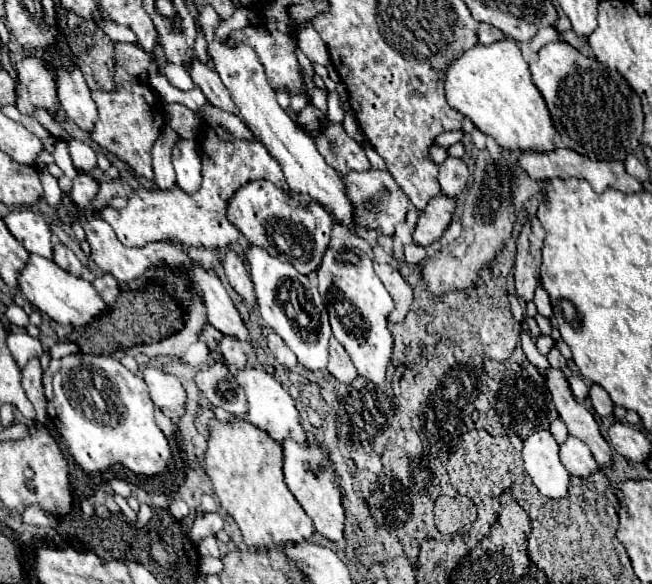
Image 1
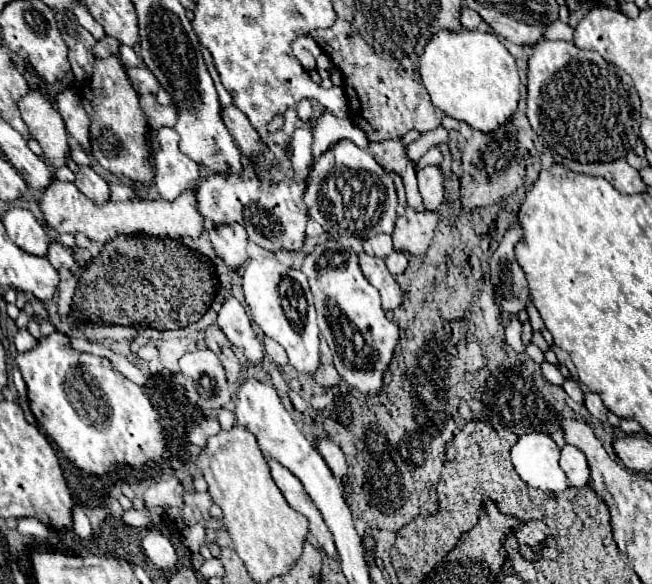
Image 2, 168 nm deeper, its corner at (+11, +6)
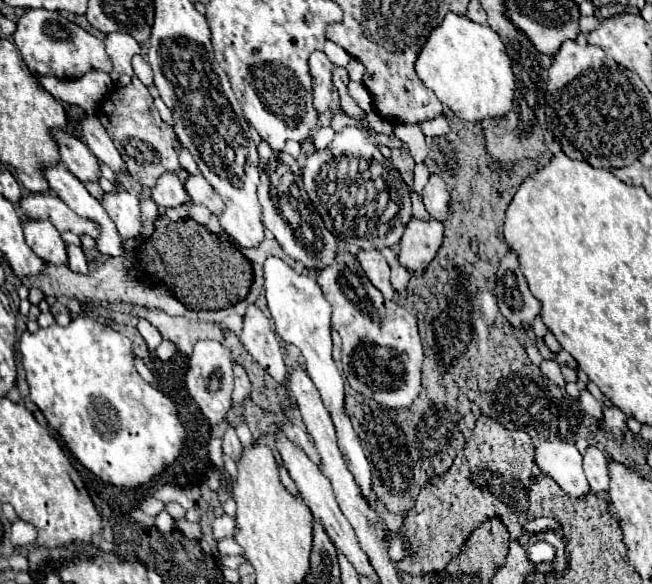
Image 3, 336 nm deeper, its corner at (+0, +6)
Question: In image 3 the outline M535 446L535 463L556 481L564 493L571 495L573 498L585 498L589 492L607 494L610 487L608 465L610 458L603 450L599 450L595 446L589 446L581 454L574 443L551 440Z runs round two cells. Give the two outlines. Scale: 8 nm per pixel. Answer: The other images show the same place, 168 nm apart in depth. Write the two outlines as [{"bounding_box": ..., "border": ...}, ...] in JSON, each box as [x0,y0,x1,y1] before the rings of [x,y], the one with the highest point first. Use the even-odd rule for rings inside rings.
[{"bounding_box":[535,440,591,498],"border":[[[550,440],[536,444],[535,446],[535,463],[556,481],[557,485],[563,489],[564,493],[571,495],[573,498],[585,498],[585,496],[591,492],[589,482],[587,482],[582,467],[583,456],[574,443]]]},{"bounding_box":[582,446,610,494],"border":[[[589,446],[582,456],[582,467],[591,492],[607,494],[610,487],[609,456],[595,446]]]}]

